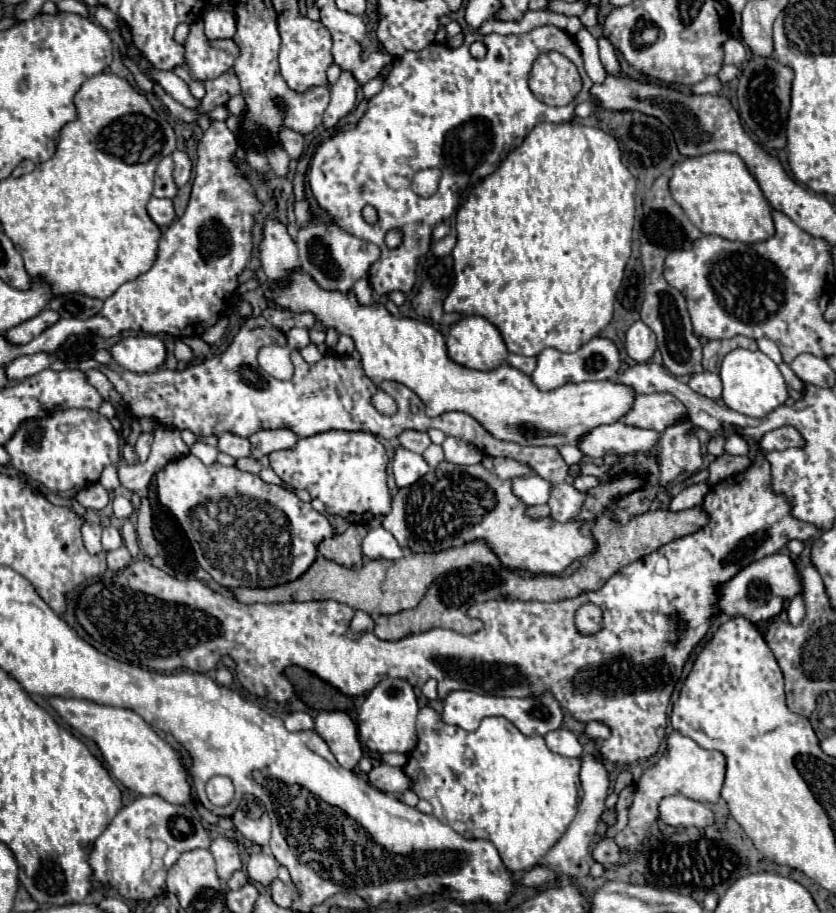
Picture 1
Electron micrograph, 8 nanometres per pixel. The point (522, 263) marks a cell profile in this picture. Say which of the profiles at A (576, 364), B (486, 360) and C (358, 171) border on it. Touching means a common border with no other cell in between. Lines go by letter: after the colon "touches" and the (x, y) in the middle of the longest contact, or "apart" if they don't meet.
A: touches (567, 352)
B: touches (494, 325)
C: touches (519, 145)

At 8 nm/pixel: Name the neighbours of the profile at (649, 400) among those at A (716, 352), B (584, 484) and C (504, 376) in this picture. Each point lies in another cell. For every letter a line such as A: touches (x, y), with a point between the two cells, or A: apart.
A: apart
B: apart
C: touches (629, 409)

